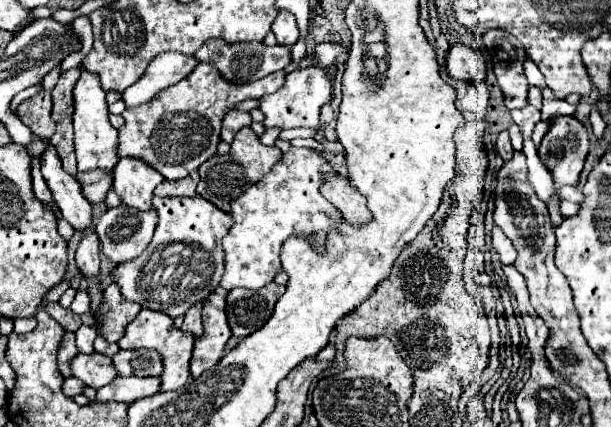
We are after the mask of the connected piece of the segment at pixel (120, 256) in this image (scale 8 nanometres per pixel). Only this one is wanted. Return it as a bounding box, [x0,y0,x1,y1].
[95,203,157,263]

